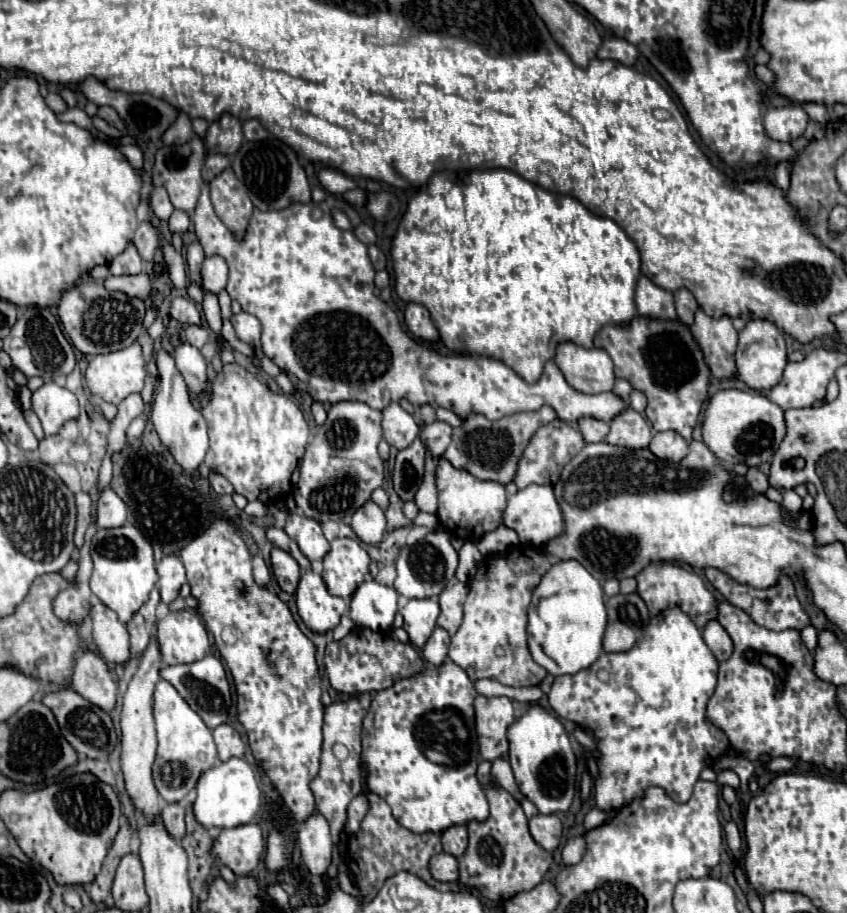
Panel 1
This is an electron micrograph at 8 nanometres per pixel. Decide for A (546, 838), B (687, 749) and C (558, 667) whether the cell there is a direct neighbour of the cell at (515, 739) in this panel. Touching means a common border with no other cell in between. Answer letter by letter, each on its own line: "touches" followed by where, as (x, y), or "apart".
A: touches (549, 813)
B: touches (559, 718)
C: apart

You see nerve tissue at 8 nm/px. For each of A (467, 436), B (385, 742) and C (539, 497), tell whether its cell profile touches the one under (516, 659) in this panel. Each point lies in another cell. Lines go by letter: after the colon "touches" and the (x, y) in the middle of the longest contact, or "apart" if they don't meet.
A: apart
B: touches (464, 671)
C: touches (530, 546)

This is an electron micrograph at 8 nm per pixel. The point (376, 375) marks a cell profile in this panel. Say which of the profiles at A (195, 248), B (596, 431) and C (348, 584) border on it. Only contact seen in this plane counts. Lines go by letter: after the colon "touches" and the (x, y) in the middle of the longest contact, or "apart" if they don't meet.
A: touches (200, 245)
B: touches (593, 417)
C: apart

